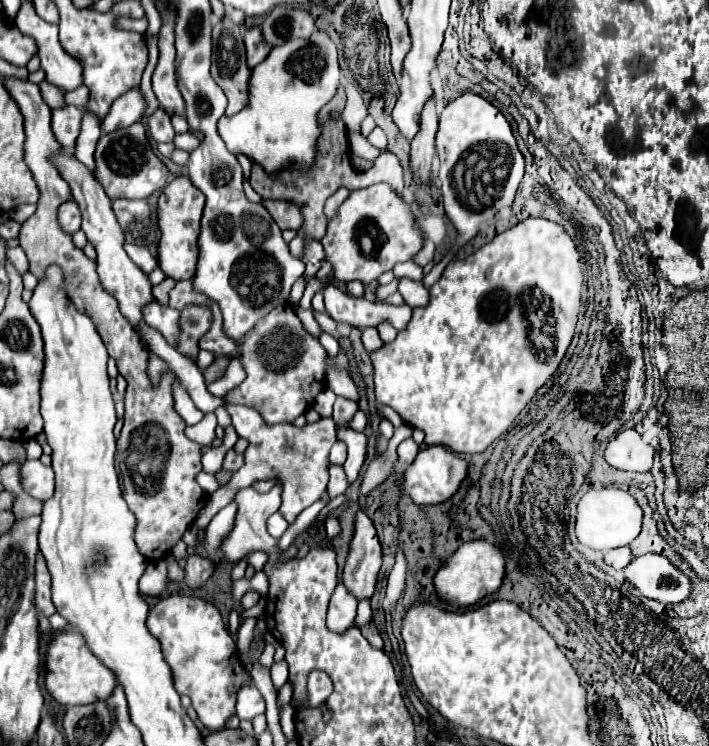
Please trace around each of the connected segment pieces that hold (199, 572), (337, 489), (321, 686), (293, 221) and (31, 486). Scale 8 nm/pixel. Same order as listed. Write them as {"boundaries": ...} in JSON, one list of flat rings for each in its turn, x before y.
{"boundaries":[[[190,556,188,564,184,568,184,584,192,590,198,590,212,574,214,574,214,564,210,560,204,560,200,556]],[[330,466,330,480,328,480,328,488,326,488,328,496,336,498,336,496,344,494,346,488,348,488,348,484,346,484,346,476,344,476,342,466]],[[310,672,310,680,308,680,308,696,304,700,306,708,314,708,320,706,322,702,326,702,326,696,330,696,332,692,332,684,330,684,330,676,326,676,326,672]],[[264,200,264,206,268,208,274,222,282,230,290,228,290,230,298,232,302,228,302,224,304,224,302,210,298,210,298,204,292,204,292,200,286,200,286,202,282,202,282,200]],[[26,460,20,468,22,488,26,494,38,500,48,500,54,494,54,472,40,460]]]}

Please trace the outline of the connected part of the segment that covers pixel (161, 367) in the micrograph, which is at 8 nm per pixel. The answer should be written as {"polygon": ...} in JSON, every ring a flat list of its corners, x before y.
{"polygon":[[150,352,148,376,152,378,152,382,154,382,154,384,158,384,158,380,160,380,160,374,162,374,162,372,166,372,166,370,170,370,170,366,168,366,164,360,160,360,156,354,152,354,152,352]]}

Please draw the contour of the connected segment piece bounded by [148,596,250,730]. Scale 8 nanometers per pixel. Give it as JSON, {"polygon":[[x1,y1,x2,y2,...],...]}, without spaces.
{"polygon":[[168,596,160,600,148,616,148,630,152,636,160,642,164,660,168,662,172,674,174,674,174,686,176,692,182,696,188,696,192,700,192,706,198,714,198,720,208,728,208,730,222,730,228,722,230,716,234,716,234,704,236,704,236,694,242,684,250,684,250,674,242,666,236,650,236,642,230,638,220,612,210,604,204,602,202,598,192,598,192,596]]}

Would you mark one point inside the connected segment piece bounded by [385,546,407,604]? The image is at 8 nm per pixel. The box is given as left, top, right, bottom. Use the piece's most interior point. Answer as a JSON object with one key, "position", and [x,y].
{"position":[396,580]}

